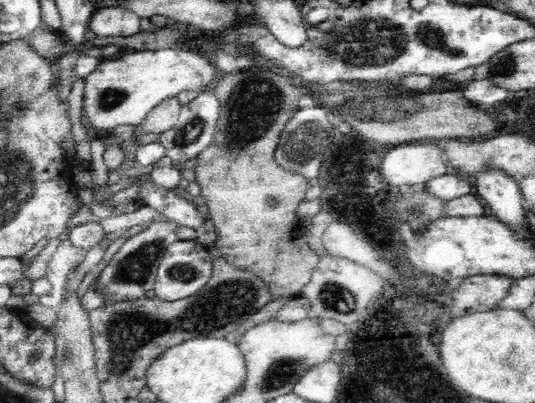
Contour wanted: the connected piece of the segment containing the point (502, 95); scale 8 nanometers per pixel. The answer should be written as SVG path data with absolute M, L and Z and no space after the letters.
M486 79L469 81L462 93L462 97L479 110L488 110L501 102L508 102L512 96L508 89L492 85L492 82Z

